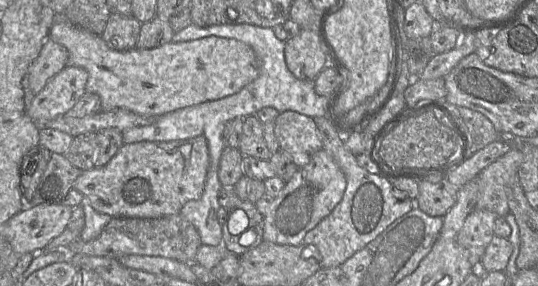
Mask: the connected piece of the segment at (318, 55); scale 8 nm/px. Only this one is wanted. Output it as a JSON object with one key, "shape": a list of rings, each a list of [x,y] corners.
{"shape":[[[301,29],[297,36],[285,42],[284,54],[288,69],[298,79],[314,81],[328,64],[332,66],[314,30]]]}

